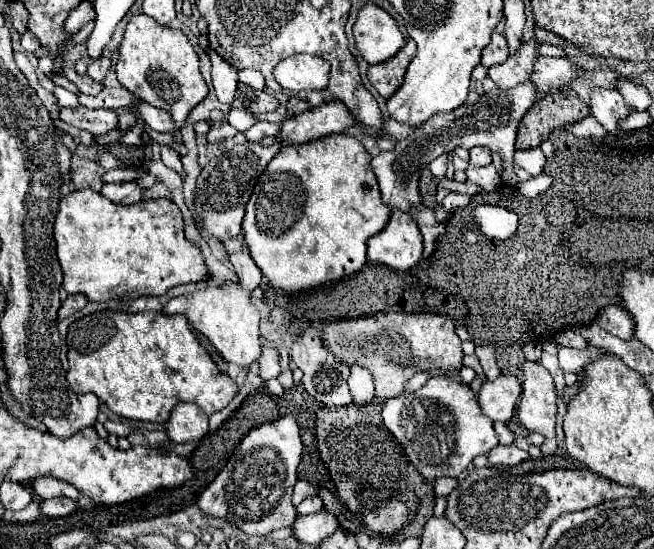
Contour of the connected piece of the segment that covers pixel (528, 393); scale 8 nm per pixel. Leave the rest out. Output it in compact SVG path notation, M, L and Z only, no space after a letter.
M541 362L523 364L523 392L519 398L519 420L531 432L555 438L557 390L551 374Z

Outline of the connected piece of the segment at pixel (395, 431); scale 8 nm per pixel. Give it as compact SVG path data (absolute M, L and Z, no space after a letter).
M433 376L419 390L385 400L381 416L383 416L383 424L405 448L405 454L409 456L409 460L415 464L415 468L421 472L421 476L427 478L429 482L433 482L435 478L441 478L441 476L457 478L461 472L467 470L467 466L473 462L475 456L487 454L499 444L497 434L493 430L493 422L481 412L471 388L463 382L455 382L449 376Z

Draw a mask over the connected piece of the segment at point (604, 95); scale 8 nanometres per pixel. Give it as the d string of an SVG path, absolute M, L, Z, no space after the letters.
M593 88L591 92L591 114L611 134L619 132L619 120L627 118L635 110L625 104L623 96L615 88Z

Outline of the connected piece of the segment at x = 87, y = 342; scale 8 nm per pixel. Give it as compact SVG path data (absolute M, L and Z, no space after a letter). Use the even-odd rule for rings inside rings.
M97 312L75 320L67 332L67 348L69 348L69 372L67 382L75 394L93 392L107 404L107 408L119 416L131 420L147 420L163 424L171 410L179 402L193 402L211 416L235 398L237 384L221 374L207 354L207 350L197 342L195 334L191 332L187 318L165 316L161 312L141 312L141 314L125 314L125 312Z

